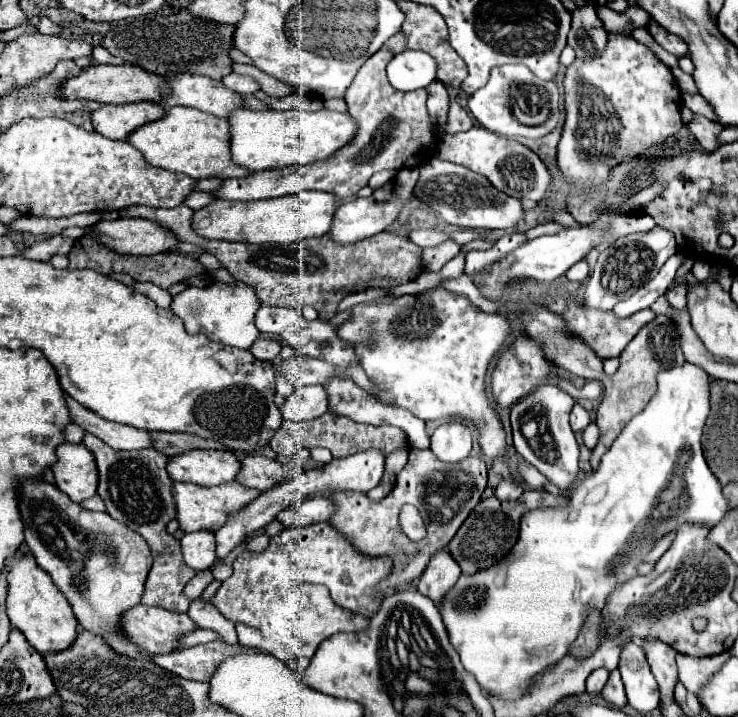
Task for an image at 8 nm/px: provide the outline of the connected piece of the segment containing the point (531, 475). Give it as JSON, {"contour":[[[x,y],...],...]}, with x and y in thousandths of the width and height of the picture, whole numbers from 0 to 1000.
{"contour":[[[720,649],[703,651],[702,660],[707,664],[710,672],[724,683],[736,682],[741,671],[740,665]]]}

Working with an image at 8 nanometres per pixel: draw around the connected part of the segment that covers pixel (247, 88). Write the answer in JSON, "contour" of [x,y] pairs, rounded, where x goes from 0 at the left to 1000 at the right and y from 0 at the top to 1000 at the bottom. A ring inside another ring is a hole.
{"contour":[[[312,102],[309,107],[301,110],[301,116],[309,124],[317,124],[322,130],[347,130],[352,124],[352,119],[341,107],[331,107],[331,105],[322,105],[322,102]]]}

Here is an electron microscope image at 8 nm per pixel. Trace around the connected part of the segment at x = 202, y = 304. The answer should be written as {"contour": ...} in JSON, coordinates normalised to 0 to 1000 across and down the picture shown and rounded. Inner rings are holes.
{"contour":[[[285,395],[282,400],[252,400],[247,409],[233,414],[233,437],[247,445],[249,459],[257,467],[276,464],[285,476],[322,484],[322,487],[339,487],[341,478],[352,470],[352,462],[347,462],[344,439],[352,428],[352,420],[341,400],[322,395],[322,397],[304,397],[304,395]]]}

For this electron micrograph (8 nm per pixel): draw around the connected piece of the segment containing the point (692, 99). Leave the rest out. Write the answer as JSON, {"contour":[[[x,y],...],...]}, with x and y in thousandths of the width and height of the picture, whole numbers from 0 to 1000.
{"contour":[[[924,127],[924,141],[930,149],[935,149],[940,158],[949,158],[954,163],[959,163],[962,169],[970,169],[970,158],[965,158],[965,149],[959,146],[959,141],[954,141],[954,135],[949,132],[935,132],[930,127]]]}

